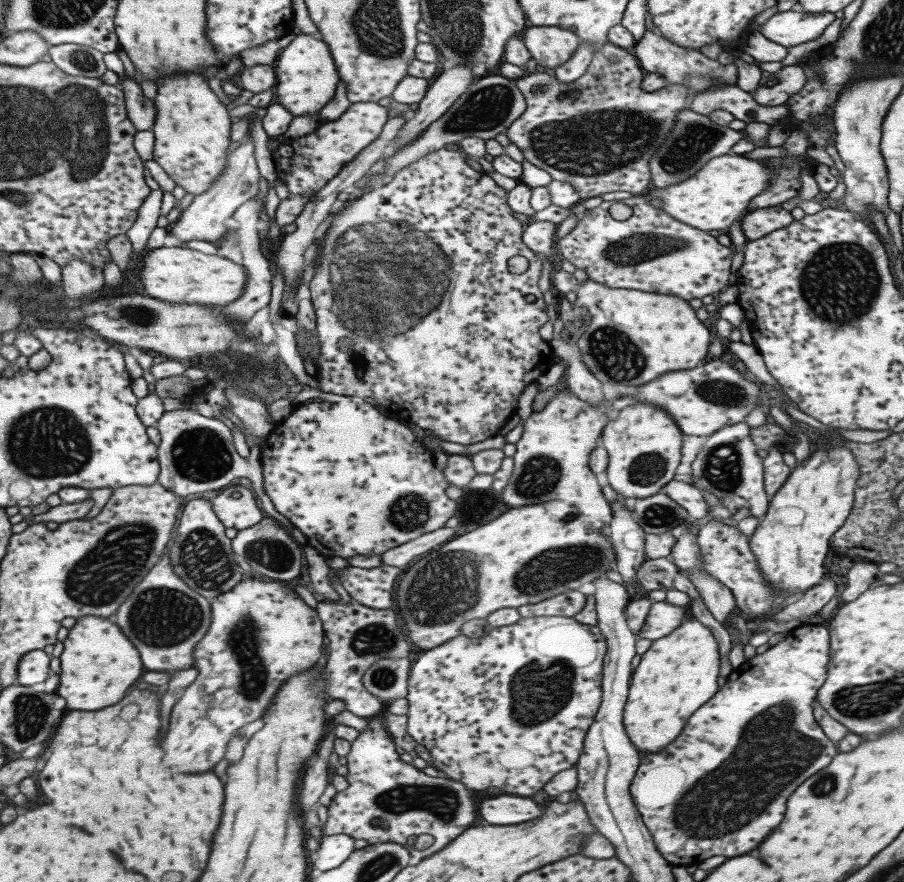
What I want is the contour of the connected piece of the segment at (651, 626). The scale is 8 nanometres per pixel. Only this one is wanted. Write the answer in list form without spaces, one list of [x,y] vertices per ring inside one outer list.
[[[653,601],[636,636],[651,641],[663,638],[674,631],[688,614],[686,606],[673,606],[665,601]]]

